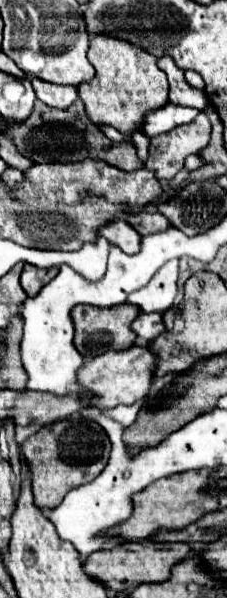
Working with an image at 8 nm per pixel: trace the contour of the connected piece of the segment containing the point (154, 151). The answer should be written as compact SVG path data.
M199 112L193 122L151 138L145 166L153 170L159 180L171 180L183 168L187 156L201 152L209 144L209 134L209 118L205 112Z

